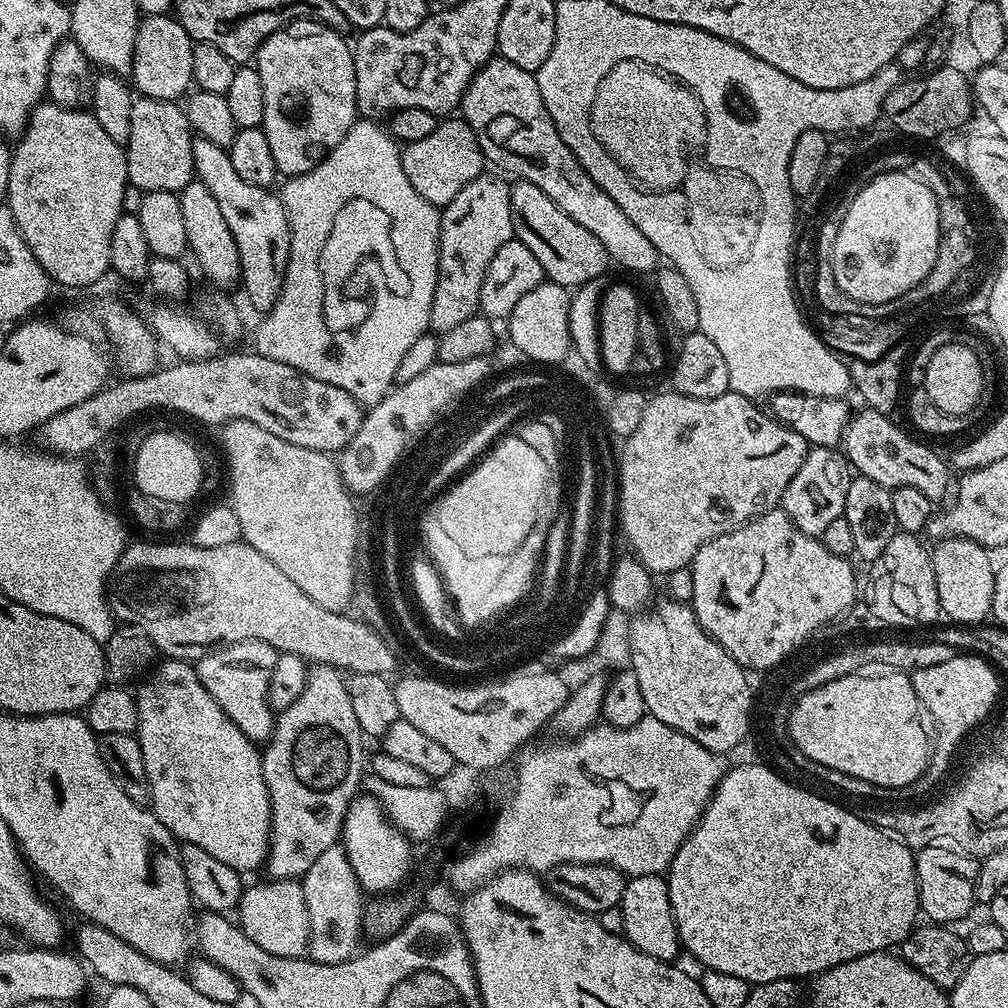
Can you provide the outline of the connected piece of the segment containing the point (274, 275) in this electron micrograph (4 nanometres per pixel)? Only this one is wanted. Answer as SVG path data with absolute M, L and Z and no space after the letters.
M193 137L191 146L192 169L195 179L200 180L221 208L222 218L234 235L238 246L240 279L244 296L259 314L266 314L278 302L284 268L288 265L292 231L286 218L285 206L279 195L271 189L250 186L243 181L231 165L227 149L215 146L209 139Z

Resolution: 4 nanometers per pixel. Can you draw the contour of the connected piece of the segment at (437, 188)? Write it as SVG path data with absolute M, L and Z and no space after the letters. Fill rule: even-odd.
M444 118L437 123L426 138L418 138L418 142L404 144L400 157L402 170L406 170L406 178L410 178L410 186L426 198L426 202L443 206L448 204L474 178L485 171L484 152L478 146L478 138L474 130L462 118ZM456 119L456 120L452 120Z

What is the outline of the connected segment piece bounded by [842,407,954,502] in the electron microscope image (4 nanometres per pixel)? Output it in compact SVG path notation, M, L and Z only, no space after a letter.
M869 407L863 411L857 411L853 415L842 441L842 451L859 475L870 478L870 482L878 482L878 486L889 490L914 486L914 490L922 490L922 494L926 494L926 498L933 502L940 502L947 492L949 495L953 491L954 472L945 457L943 460L934 449L927 448L923 439L915 435L907 436L885 413Z

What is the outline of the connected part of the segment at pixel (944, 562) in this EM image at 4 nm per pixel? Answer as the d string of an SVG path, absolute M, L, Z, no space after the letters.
M964 536L941 539L937 548L931 549L934 566L934 582L938 586L940 611L949 616L956 626L979 626L992 615L994 602L994 578L997 565L992 564L993 553L978 542Z

